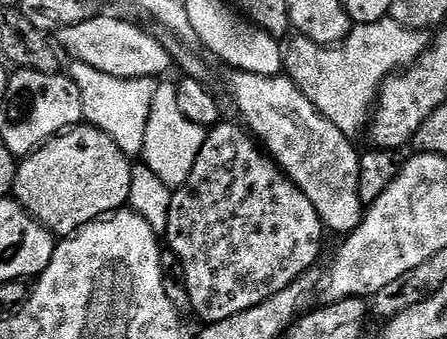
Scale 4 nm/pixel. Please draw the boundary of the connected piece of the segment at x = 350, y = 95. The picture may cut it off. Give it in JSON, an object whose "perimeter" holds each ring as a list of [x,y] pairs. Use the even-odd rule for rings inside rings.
{"perimeter":[[[390,16],[379,22],[360,22],[352,25],[351,35],[340,42],[338,46],[322,46],[308,38],[298,36],[290,39],[291,47],[285,50],[285,74],[292,78],[305,92],[305,96],[333,123],[341,133],[348,136],[356,136],[368,129],[369,119],[373,114],[373,107],[381,93],[381,87],[392,74],[402,71],[416,62],[429,45],[429,38],[424,31],[406,30],[401,24],[394,22]]]}

